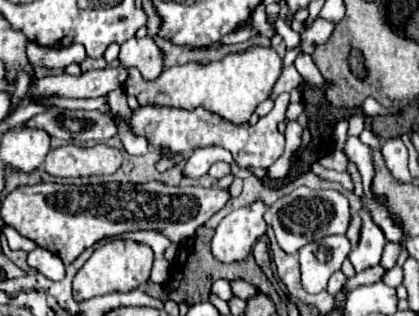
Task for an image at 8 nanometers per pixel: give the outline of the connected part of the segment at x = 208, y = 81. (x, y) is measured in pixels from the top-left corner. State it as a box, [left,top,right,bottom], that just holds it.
[124,47,282,125]

